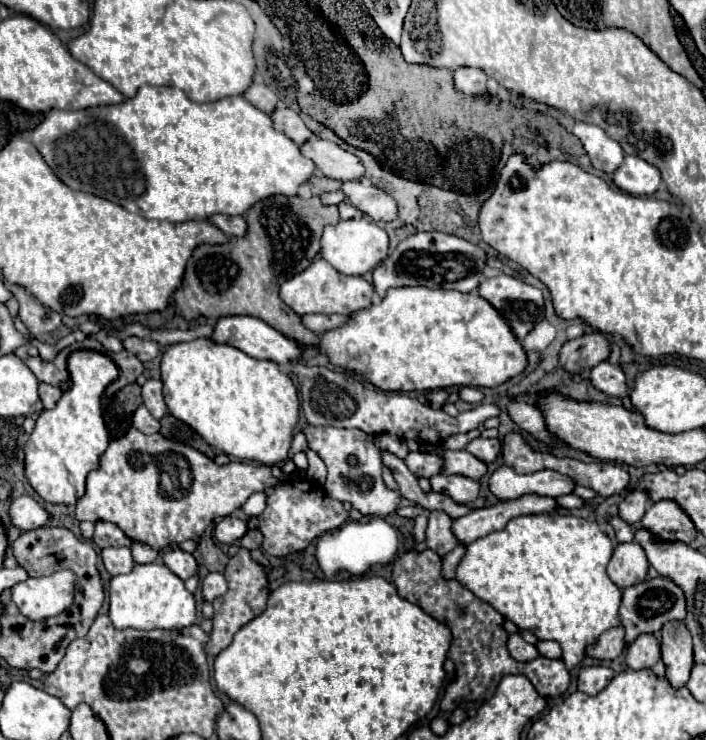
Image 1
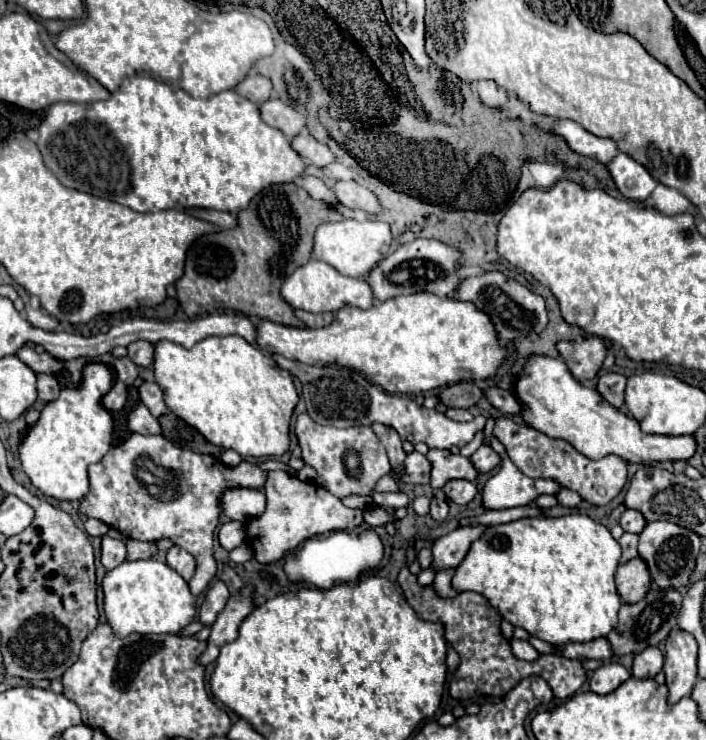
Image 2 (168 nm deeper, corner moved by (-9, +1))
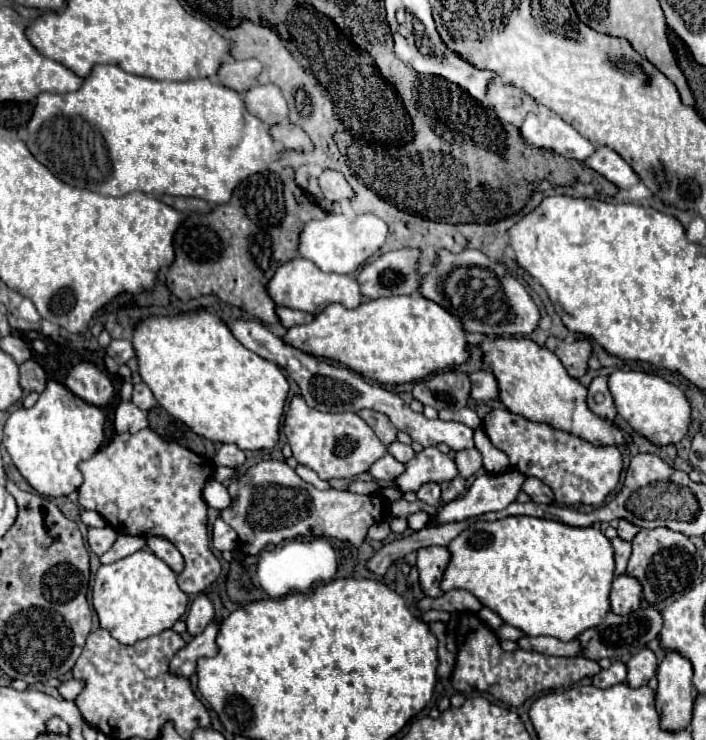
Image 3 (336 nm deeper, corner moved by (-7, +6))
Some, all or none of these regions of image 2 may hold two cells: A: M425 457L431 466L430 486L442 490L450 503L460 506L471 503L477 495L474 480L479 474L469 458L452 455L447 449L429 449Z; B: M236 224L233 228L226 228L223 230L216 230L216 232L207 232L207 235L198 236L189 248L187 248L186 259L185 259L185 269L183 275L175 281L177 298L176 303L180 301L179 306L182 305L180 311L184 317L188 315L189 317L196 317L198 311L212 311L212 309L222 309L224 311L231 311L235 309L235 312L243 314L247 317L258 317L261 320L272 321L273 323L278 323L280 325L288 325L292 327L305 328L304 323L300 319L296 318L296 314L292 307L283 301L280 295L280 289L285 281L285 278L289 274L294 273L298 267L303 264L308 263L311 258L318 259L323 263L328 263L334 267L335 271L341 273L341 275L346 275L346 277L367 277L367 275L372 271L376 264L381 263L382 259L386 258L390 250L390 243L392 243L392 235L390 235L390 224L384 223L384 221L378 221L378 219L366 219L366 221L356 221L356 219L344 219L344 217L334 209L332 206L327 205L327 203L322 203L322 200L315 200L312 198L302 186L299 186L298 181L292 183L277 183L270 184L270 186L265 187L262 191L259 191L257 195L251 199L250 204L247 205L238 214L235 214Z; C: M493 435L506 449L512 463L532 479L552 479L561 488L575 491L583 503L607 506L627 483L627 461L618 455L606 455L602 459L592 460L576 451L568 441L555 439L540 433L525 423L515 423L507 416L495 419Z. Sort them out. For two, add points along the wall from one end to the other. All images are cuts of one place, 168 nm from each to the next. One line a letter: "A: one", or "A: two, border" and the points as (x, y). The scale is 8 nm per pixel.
A: two, border (473, 482), (464, 478), (454, 478), (449, 480), (441, 489)
B: two, border (343, 220), (323, 222), (315, 230), (311, 250), (312, 256)
C: one

